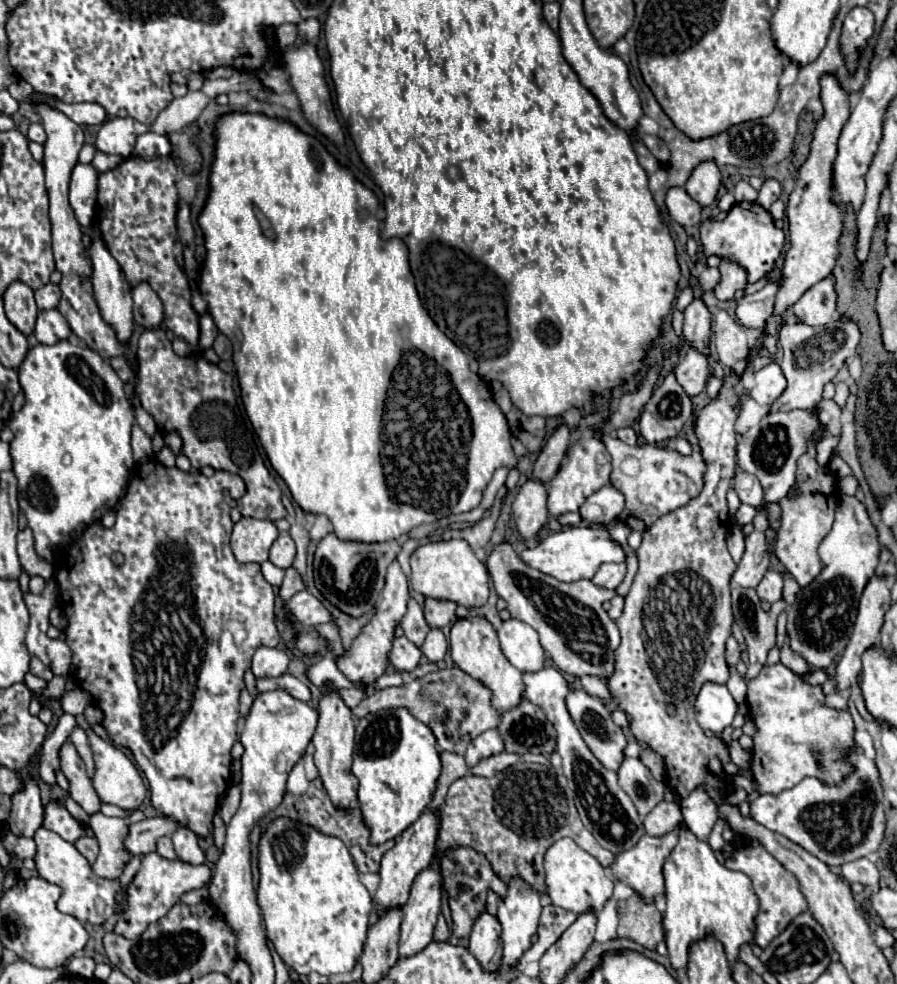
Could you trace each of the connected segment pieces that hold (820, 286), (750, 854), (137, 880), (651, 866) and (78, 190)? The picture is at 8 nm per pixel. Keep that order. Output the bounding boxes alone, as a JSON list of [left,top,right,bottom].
[[793,276,835,324],[725,842,807,948],[115,854,211,938],[611,832,679,902],[69,164,97,226]]

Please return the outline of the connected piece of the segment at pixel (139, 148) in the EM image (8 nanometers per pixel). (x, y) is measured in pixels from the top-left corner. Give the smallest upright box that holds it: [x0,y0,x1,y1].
[133,132,171,160]

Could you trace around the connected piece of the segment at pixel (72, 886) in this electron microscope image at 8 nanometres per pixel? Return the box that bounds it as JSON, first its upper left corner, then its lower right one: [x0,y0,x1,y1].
[33,826,119,924]

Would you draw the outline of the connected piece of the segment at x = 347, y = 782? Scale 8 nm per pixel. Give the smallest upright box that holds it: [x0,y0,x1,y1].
[311,684,357,808]

